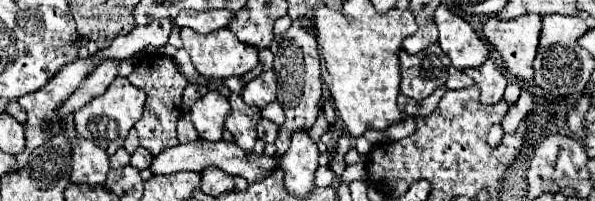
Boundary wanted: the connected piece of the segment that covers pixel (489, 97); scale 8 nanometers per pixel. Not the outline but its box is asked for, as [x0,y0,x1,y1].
[465,58,507,104]

